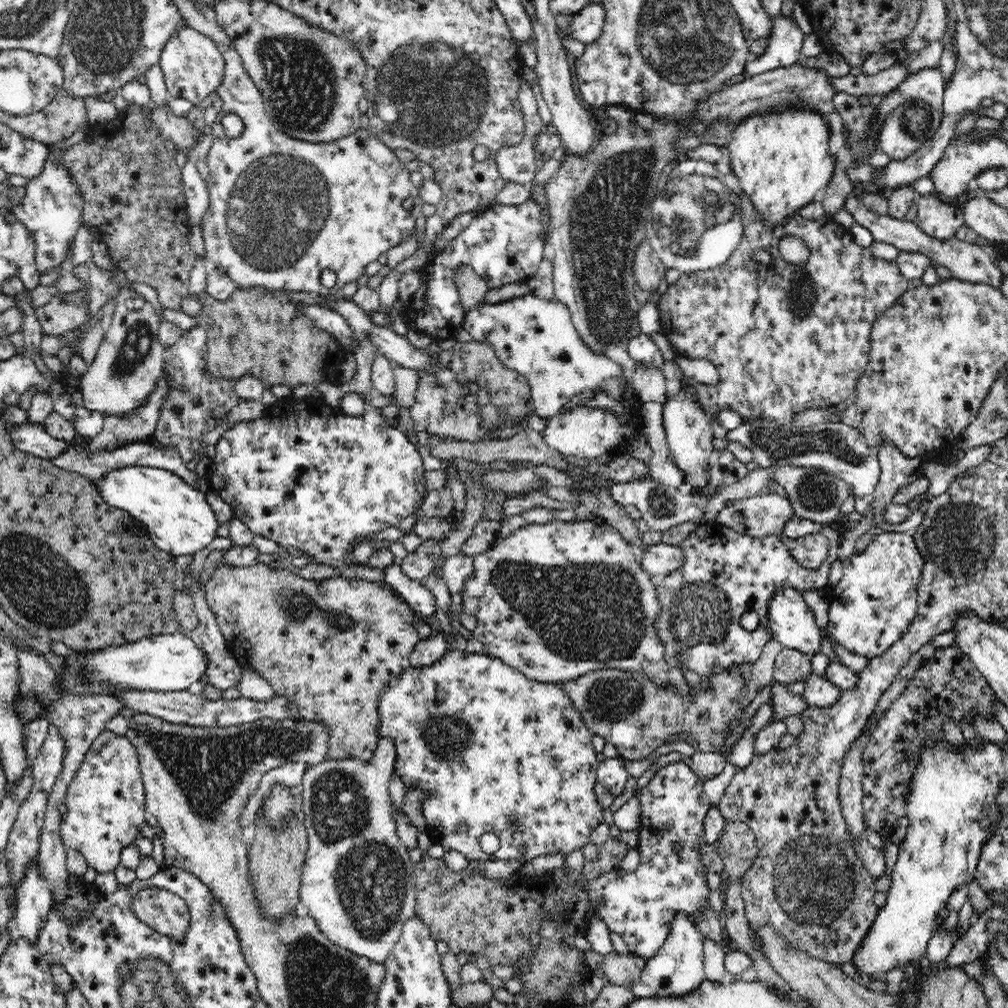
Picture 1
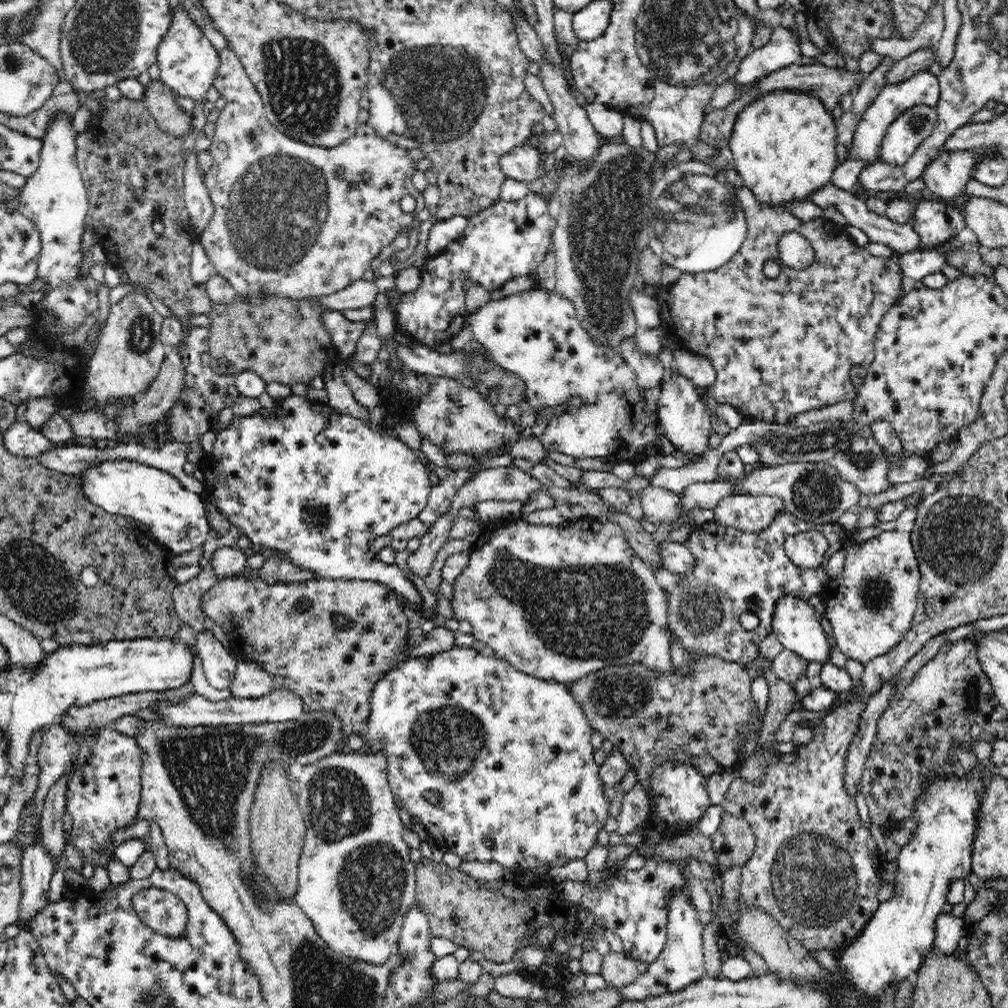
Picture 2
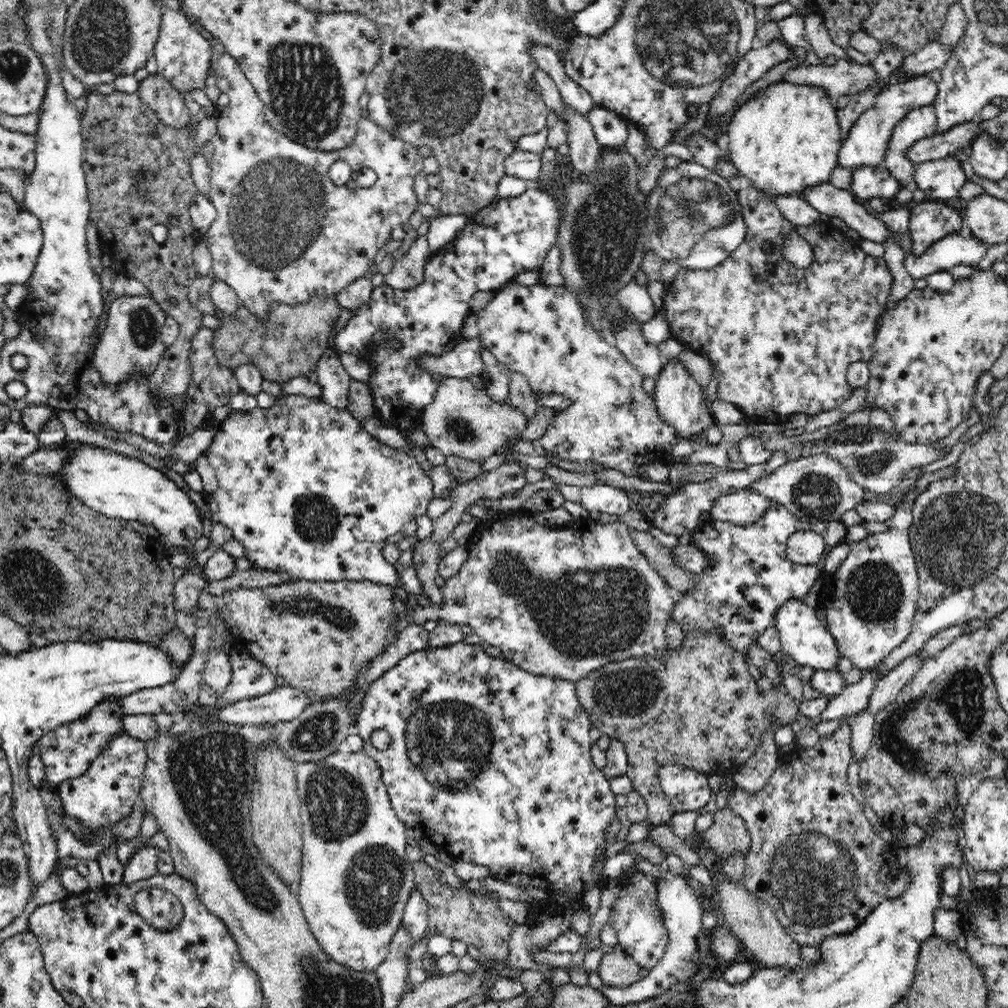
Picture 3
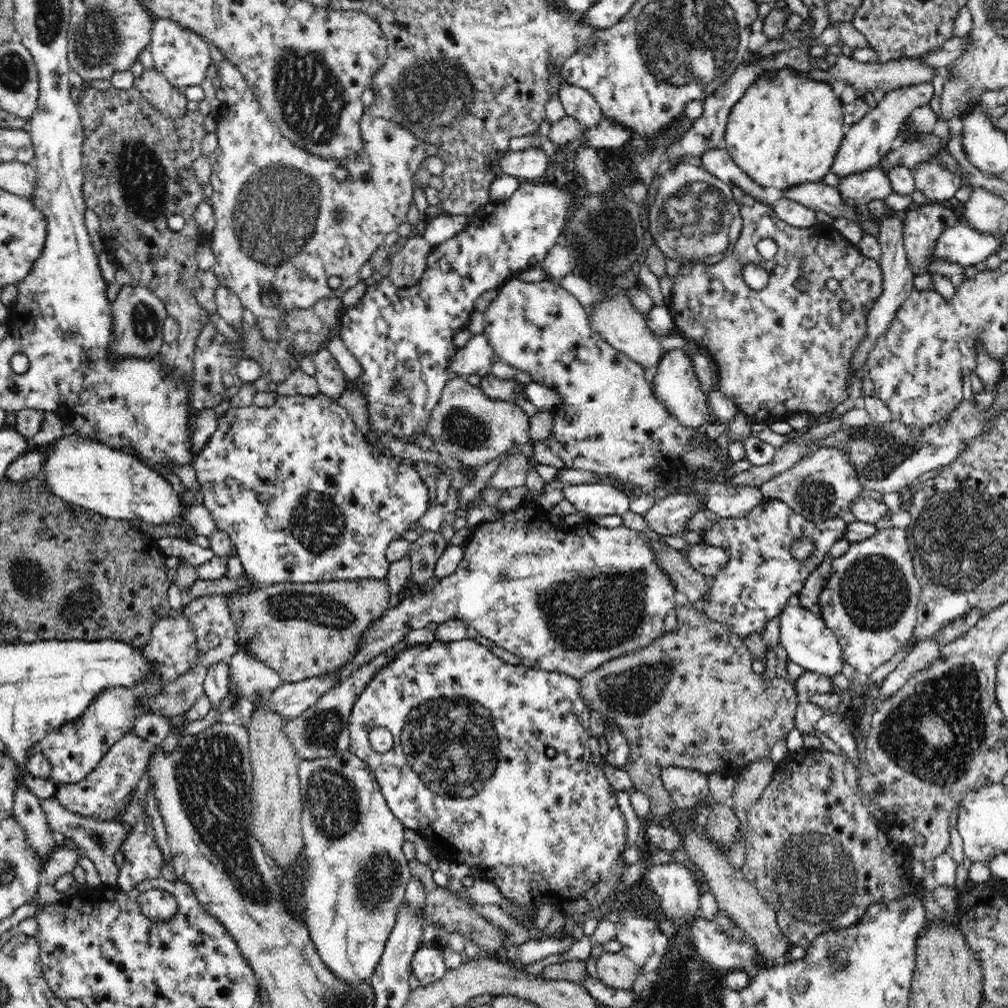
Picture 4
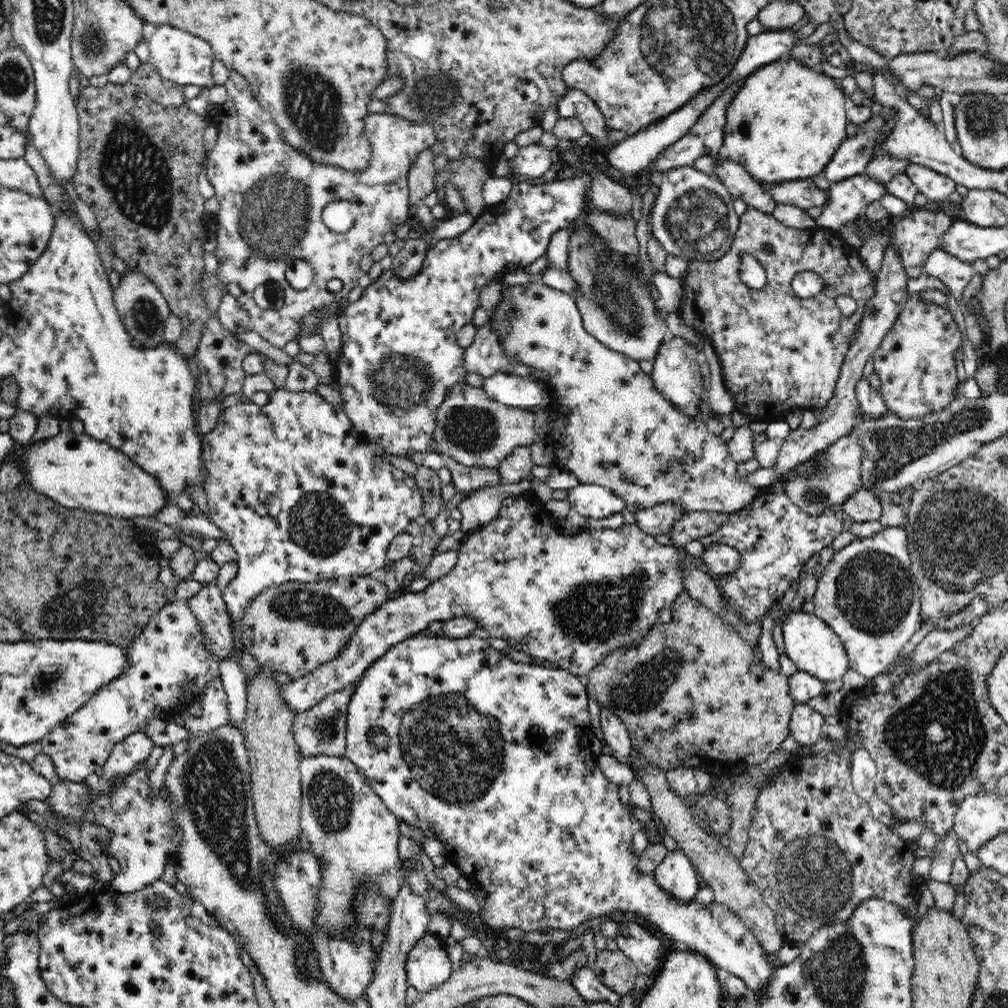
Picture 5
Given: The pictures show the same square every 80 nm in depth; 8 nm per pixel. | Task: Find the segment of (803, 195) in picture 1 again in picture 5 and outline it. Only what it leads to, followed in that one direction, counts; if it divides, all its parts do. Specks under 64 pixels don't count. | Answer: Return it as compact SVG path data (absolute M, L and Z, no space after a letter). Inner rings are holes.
M786 60L786 62L772 62L766 64L762 68L758 68L752 75L749 75L746 80L743 80L743 85L736 93L736 96L731 100L731 103L726 107L726 124L724 140L722 145L722 153L734 162L740 163L748 171L750 176L753 176L756 181L760 183L774 183L784 182L787 180L804 180L809 179L811 176L818 176L822 174L823 168L830 162L836 149L844 142L847 136L847 121L846 107L849 101L844 95L842 87L838 87L836 82L830 76L825 76L817 68L810 69L798 60Z

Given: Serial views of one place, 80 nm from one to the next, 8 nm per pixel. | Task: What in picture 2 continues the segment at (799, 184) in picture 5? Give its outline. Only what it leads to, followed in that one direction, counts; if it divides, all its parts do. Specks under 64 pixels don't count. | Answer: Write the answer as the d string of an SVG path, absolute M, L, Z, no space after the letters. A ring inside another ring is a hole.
M834 184L824 185L822 188L815 190L808 196L808 200L811 200L814 204L818 205L822 211L827 208L834 208L834 210L842 213L847 220L847 225L860 228L862 232L867 234L869 242L885 244L886 246L893 248L898 254L911 253L912 251L920 250L920 237L913 229L912 224L898 224L897 222L892 222L884 215L878 215L877 213L871 212L864 201L858 199L850 192L838 188Z

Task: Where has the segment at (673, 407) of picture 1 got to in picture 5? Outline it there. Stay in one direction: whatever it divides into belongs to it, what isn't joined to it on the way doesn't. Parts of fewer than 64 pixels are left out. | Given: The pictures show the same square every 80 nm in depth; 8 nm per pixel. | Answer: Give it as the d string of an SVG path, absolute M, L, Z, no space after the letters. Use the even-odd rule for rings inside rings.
M667 336L667 339L659 346L656 353L651 377L654 386L670 401L677 410L686 414L689 418L702 418L699 412L699 402L704 396L703 376L698 363L698 348L692 345L682 336Z

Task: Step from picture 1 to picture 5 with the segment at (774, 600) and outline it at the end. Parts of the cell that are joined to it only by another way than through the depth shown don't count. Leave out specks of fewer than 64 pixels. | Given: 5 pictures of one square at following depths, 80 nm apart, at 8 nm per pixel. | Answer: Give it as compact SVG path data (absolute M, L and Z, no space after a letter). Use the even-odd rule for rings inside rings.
M801 610L789 613L786 611L782 623L785 654L796 664L800 671L819 678L822 682L840 680L850 668L848 653L840 637L814 613L803 613Z

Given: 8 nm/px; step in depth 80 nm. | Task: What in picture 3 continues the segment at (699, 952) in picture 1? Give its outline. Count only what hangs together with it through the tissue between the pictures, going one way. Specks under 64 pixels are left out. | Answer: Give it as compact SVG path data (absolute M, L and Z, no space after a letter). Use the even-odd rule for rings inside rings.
M636 858L633 869L640 870L646 875L650 875L657 885L658 903L662 913L664 913L664 923L667 929L668 942L664 957L653 970L648 971L646 977L641 977L636 984L624 987L611 987L605 985L599 989L611 1006L626 1006L632 1002L644 1002L650 998L668 992L670 986L676 982L684 982L692 974L698 974L698 966L702 962L702 957L698 954L698 934L703 930L702 923L702 900L696 896L694 890L690 888L686 878L682 874L675 874L669 869L664 869L662 864L654 865L644 858Z

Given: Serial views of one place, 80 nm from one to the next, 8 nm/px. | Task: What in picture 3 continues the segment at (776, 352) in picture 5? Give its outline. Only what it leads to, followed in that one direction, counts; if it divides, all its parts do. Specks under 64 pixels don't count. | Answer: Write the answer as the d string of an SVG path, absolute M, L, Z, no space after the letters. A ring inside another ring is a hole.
M756 187L740 189L736 194L742 210L742 217L747 226L744 240L734 252L731 252L731 255L726 260L720 262L713 269L690 270L686 269L686 266L680 266L676 278L669 281L666 285L663 304L660 307L668 323L670 334L674 334L677 340L686 342L693 351L708 357L712 361L718 380L717 398L721 401L731 402L754 424L780 426L794 414L801 413L815 416L820 412L836 409L844 400L848 400L852 396L853 388L846 381L848 366L852 362L858 362L858 360L868 362L873 357L873 344L878 330L877 324L880 322L882 314L886 312L885 304L892 286L892 275L886 266L886 261L883 257L868 256L856 240L833 225L826 223L824 218L808 226L796 226L795 223L783 217L778 207L776 207L774 200L760 192L760 189L756 189ZM792 230L795 230L813 248L813 262L808 268L796 268L782 257L784 240L786 240L788 232L792 232ZM766 242L769 242L771 246L771 253L769 255L762 251L762 245L766 244ZM768 264L773 264L773 271L771 273L768 271Z

